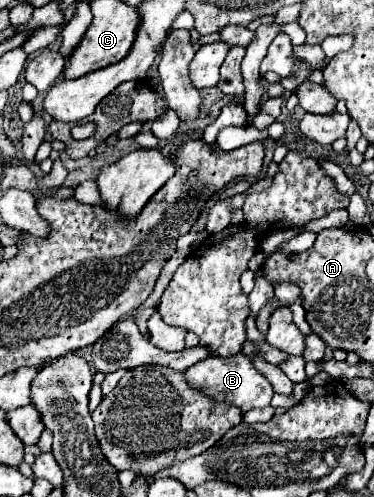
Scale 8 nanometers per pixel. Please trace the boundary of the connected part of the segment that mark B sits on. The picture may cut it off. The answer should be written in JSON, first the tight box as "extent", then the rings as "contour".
{"extent":[184,352,274,414],"contour":[[[242,352],[226,360],[218,360],[218,356],[208,356],[206,360],[200,360],[184,370],[184,380],[190,388],[196,388],[204,396],[212,398],[216,404],[234,404],[242,410],[242,414],[252,408],[268,406],[274,394],[270,382],[262,374],[258,374],[258,370],[252,366],[252,360]]]}

